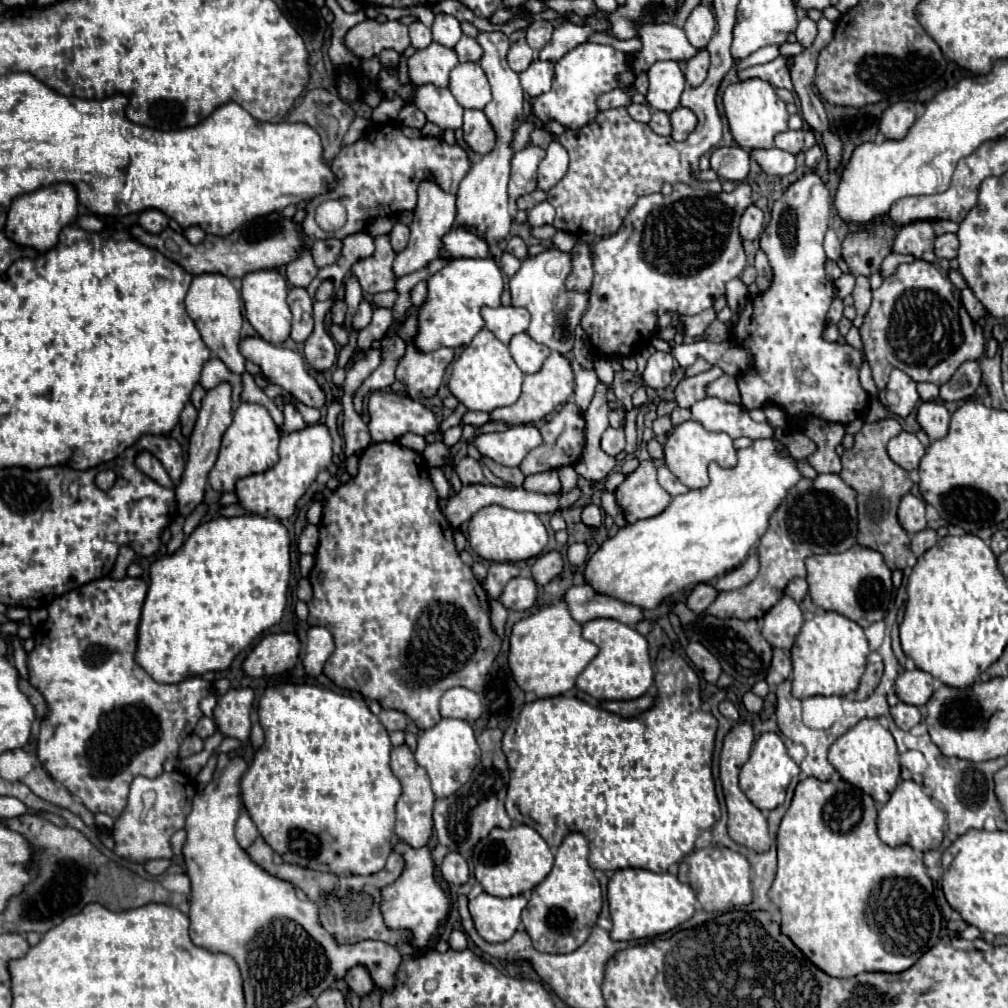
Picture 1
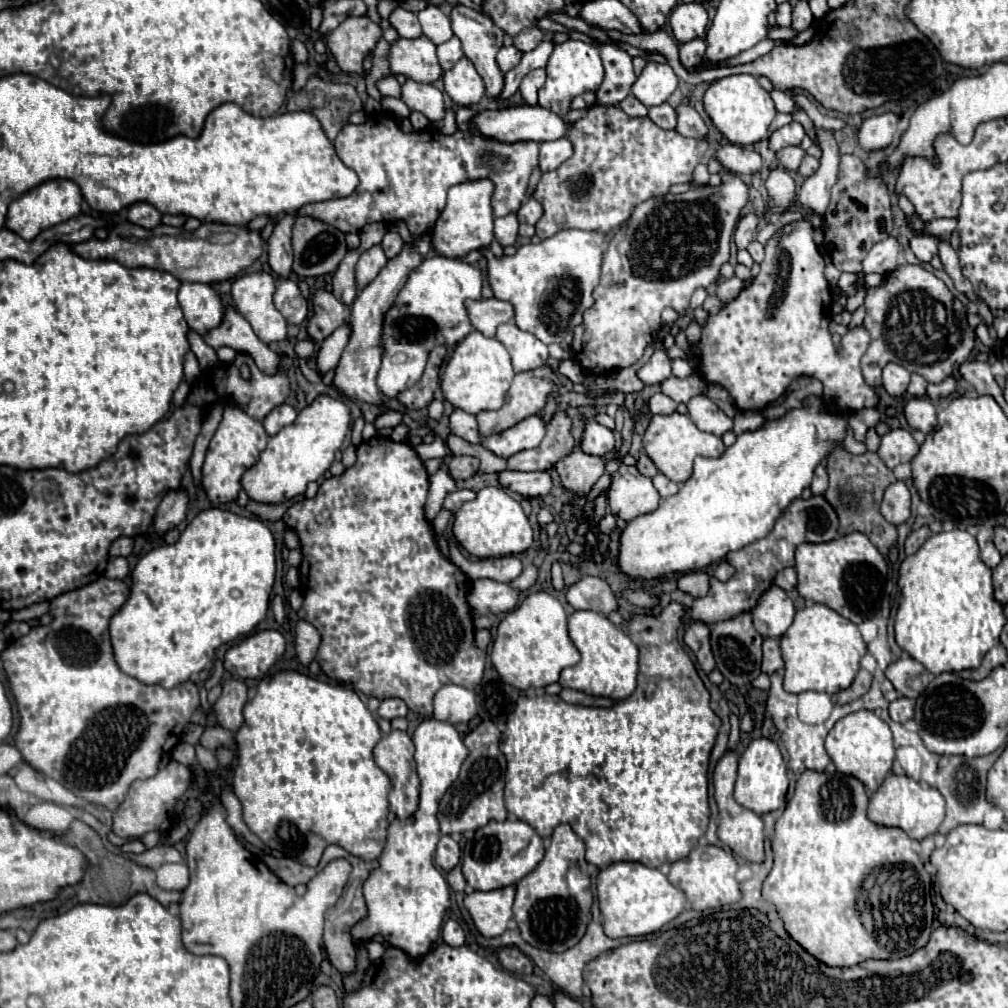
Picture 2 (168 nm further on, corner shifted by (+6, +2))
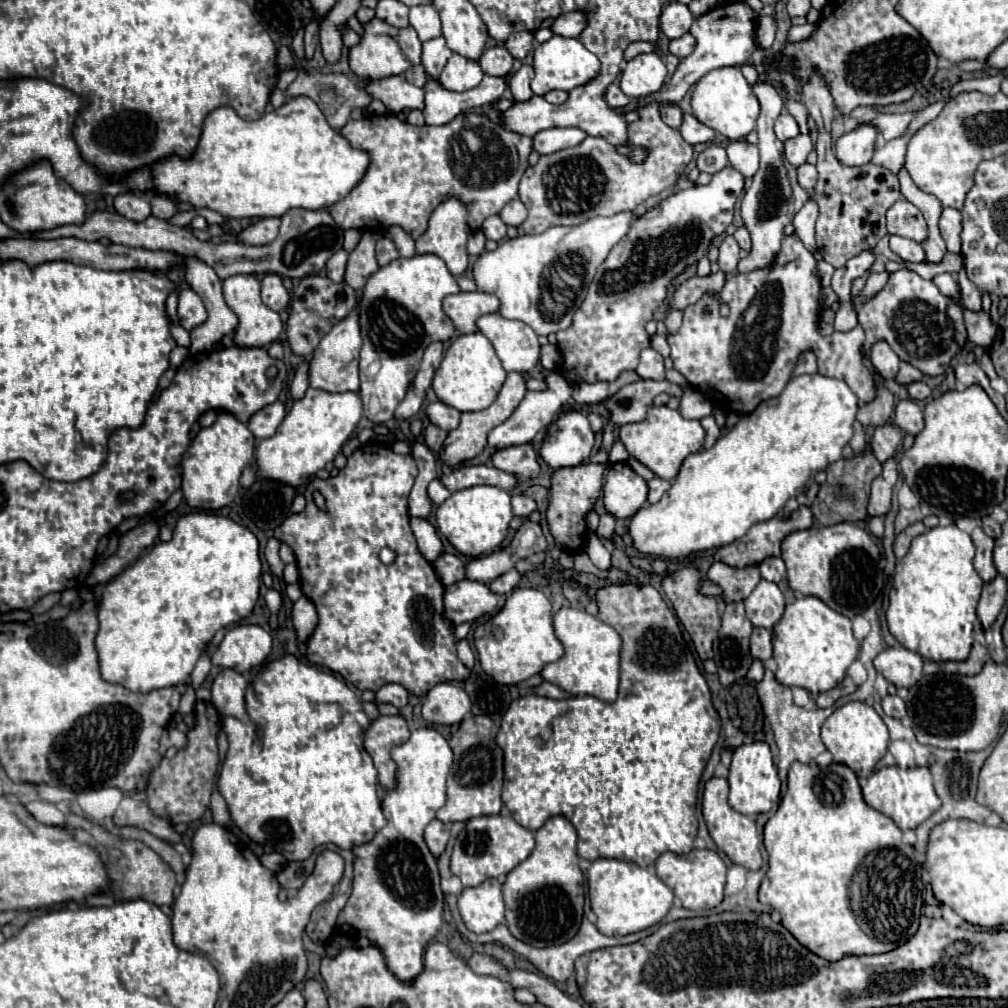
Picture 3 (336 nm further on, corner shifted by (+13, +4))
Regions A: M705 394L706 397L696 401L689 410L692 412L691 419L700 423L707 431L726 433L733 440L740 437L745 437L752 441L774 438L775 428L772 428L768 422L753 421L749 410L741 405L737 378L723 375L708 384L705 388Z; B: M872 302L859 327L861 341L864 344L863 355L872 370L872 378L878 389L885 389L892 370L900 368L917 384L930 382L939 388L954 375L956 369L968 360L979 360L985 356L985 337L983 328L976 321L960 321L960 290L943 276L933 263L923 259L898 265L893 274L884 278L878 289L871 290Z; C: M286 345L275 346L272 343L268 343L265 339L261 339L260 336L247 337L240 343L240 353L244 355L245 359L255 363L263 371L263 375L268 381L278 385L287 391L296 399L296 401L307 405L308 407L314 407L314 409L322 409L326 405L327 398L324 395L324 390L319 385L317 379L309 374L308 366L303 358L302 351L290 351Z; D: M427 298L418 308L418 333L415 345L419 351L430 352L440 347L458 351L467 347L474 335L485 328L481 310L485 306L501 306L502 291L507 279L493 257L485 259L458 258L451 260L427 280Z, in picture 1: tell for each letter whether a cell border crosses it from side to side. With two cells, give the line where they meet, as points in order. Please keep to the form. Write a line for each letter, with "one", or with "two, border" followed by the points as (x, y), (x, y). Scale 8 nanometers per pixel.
A: two, border (706, 396), (717, 396), (728, 402), (740, 404)
B: one
C: one
D: one

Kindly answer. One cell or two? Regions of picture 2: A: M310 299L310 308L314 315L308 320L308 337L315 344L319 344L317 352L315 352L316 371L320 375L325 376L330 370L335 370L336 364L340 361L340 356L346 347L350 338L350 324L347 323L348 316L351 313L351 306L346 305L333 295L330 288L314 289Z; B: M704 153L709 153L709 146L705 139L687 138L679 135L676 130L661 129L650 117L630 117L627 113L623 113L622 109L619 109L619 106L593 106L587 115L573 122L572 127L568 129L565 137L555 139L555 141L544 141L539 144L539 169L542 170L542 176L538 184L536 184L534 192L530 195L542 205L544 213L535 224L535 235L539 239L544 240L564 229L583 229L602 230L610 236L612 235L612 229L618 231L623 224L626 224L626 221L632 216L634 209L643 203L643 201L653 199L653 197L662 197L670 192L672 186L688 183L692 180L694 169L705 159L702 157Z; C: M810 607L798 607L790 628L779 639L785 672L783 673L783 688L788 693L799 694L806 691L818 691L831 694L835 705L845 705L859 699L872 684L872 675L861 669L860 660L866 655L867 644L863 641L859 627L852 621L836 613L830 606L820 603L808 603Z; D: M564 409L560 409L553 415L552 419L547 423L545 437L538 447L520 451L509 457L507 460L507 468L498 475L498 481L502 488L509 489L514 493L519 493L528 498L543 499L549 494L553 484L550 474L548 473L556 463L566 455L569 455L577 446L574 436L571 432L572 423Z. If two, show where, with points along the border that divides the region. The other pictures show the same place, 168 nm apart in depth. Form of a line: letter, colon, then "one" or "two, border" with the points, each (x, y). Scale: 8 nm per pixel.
A: two, border (346, 322), (344, 321), (319, 344)
B: two, border (565, 136), (573, 147), (573, 153), (555, 168), (542, 172)
C: two, border (860, 668), (845, 688), (838, 690), (832, 695)
D: two, border (507, 468), (527, 471), (547, 472)

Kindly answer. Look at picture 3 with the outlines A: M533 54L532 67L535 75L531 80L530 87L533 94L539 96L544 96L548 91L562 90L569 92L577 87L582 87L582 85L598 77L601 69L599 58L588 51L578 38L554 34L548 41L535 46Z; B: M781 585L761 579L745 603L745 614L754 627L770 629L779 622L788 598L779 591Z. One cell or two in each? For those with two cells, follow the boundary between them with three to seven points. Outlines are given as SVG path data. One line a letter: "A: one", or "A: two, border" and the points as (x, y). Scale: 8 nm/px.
A: one
B: one

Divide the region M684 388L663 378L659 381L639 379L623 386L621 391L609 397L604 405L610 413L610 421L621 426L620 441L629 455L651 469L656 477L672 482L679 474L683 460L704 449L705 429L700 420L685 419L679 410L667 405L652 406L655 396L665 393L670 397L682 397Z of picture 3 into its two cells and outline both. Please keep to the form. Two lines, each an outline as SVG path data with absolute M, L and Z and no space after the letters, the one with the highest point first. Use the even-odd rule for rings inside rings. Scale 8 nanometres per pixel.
M663 378L659 381L639 379L623 386L621 391L609 397L604 405L610 413L610 421L617 426L644 420L655 396L665 393L670 397L682 397L684 388Z
M667 405L650 406L643 421L628 423L620 429L619 442L625 446L629 455L651 469L656 477L670 482L677 477L681 464L688 455L704 449L706 439L700 420L685 419L679 410L673 410Z

